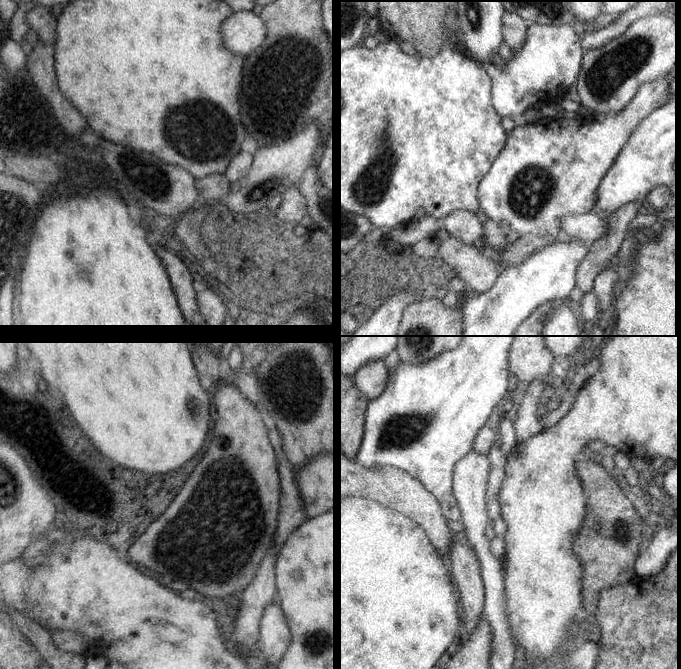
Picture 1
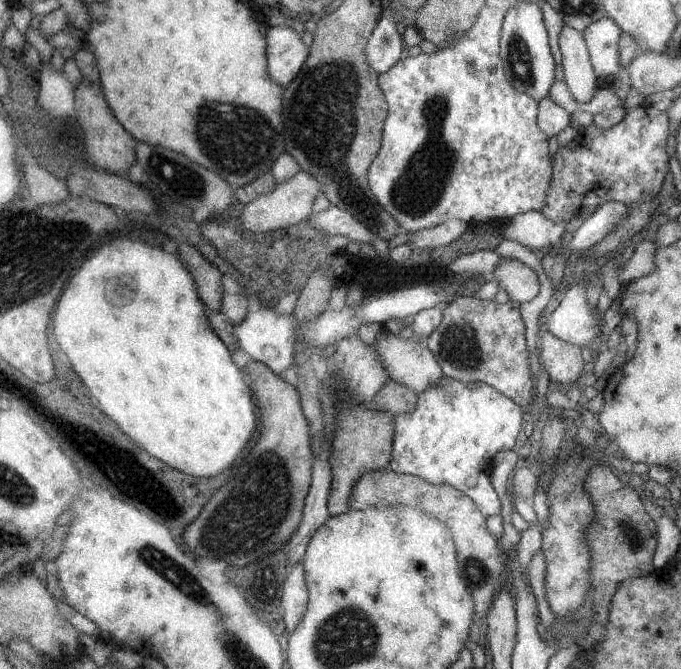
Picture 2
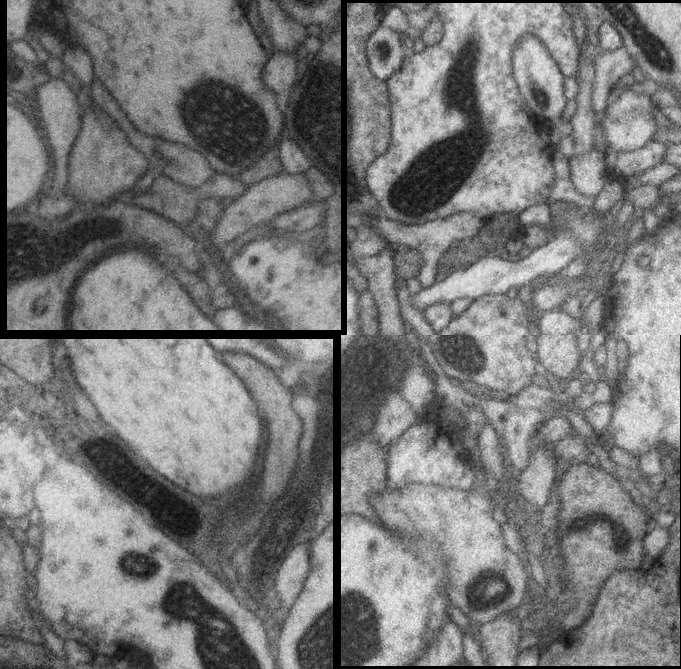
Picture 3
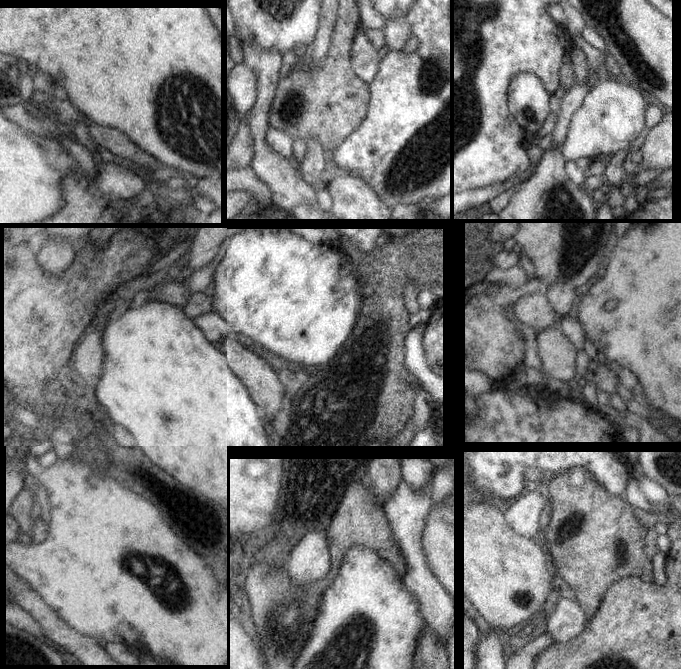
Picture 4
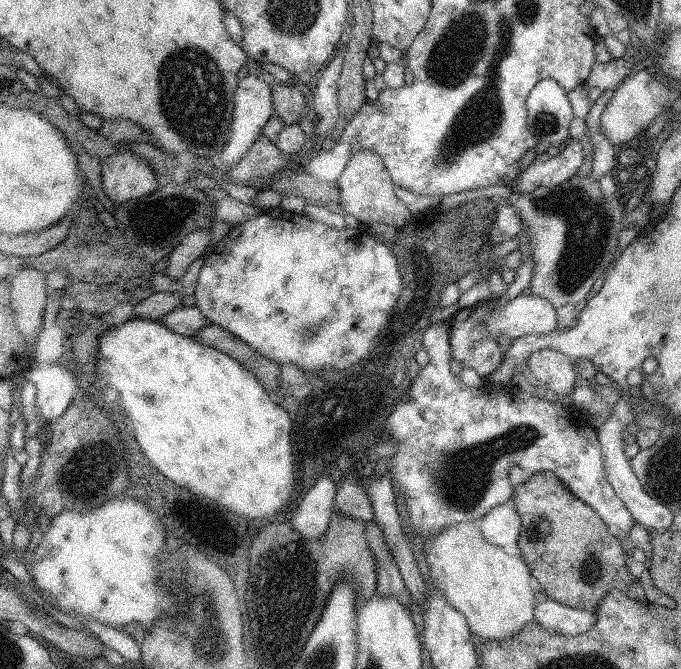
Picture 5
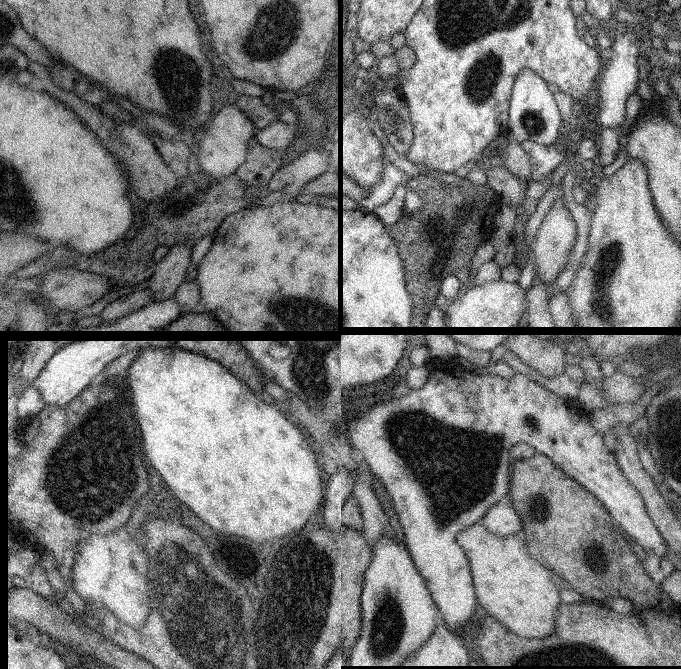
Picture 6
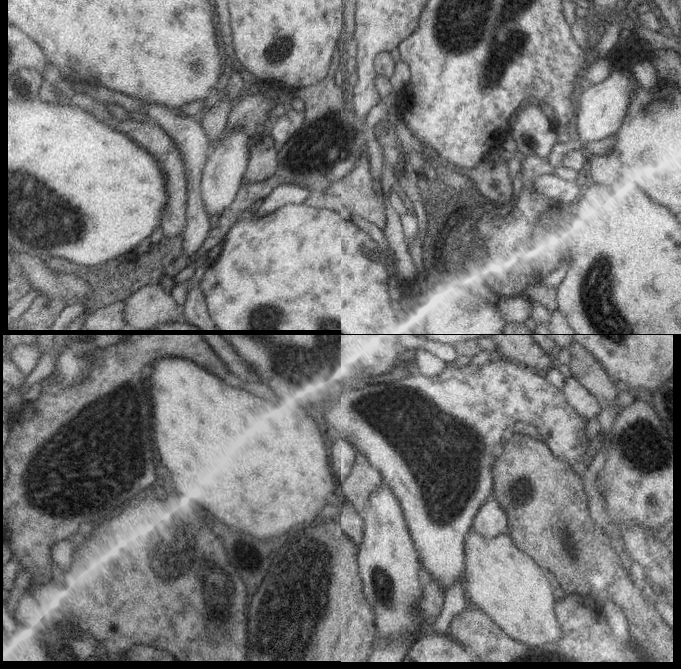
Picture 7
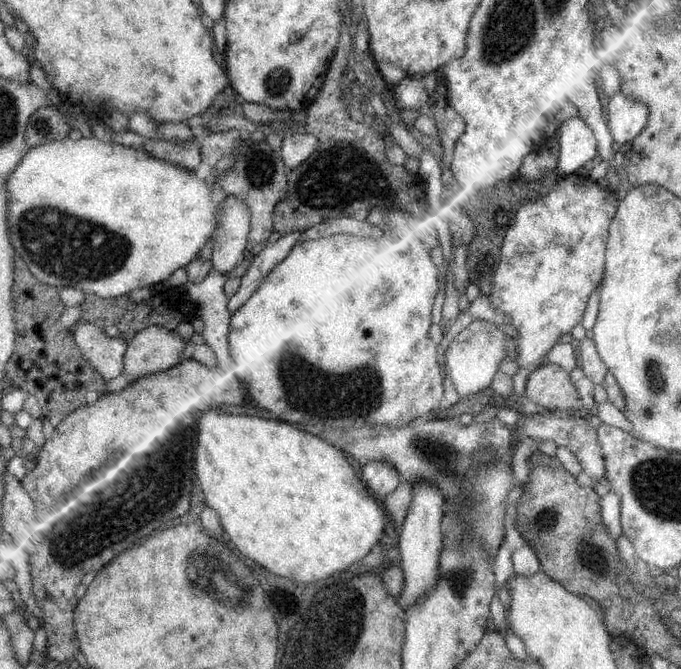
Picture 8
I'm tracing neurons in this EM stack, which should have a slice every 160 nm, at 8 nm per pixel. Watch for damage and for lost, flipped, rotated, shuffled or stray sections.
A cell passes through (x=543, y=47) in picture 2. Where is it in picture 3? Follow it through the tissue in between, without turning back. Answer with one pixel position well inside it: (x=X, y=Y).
(x=540, y=82)

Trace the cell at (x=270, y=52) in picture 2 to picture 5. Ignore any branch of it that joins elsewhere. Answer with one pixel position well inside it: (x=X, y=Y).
(x=253, y=100)

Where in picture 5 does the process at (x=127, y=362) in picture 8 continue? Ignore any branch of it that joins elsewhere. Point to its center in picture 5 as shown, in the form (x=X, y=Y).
(x=194, y=245)

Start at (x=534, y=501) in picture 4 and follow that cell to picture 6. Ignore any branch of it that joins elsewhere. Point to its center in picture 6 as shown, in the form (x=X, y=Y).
(x=501, y=519)

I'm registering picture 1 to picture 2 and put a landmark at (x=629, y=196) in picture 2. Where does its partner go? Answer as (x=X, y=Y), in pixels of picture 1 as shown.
(x=584, y=192)

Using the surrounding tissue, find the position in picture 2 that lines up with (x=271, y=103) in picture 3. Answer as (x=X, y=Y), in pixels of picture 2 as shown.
(x=264, y=108)

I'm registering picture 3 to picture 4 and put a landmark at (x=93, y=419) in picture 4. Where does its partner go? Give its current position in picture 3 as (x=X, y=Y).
(x=81, y=415)

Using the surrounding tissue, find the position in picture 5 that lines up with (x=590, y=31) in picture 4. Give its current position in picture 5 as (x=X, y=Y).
(x=611, y=27)

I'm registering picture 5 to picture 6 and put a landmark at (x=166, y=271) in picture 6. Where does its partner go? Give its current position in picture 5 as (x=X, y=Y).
(x=158, y=282)

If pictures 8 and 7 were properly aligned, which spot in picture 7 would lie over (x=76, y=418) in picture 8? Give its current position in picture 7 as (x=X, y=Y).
(x=50, y=377)

